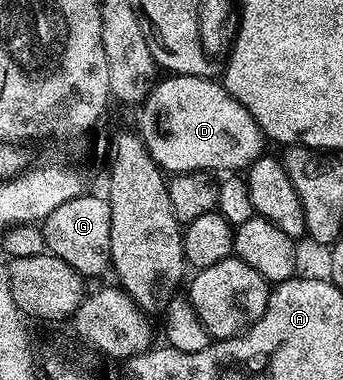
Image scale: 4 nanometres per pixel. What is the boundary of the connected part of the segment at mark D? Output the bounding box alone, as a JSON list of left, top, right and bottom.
[139,74,267,174]

